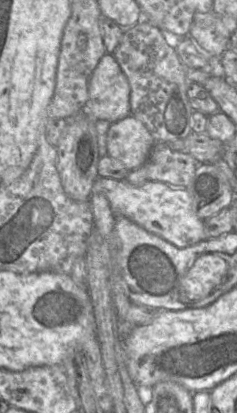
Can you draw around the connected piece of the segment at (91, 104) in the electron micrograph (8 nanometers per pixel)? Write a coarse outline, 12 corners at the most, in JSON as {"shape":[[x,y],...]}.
{"shape":[[113,53],[94,69],[85,113],[130,114],[130,86]]}

